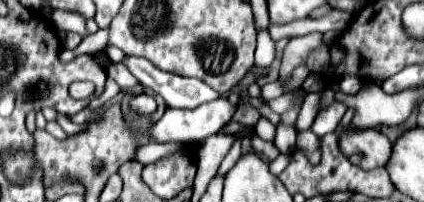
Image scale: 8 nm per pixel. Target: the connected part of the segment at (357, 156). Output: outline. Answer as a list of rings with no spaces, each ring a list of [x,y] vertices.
[[[376,129],[366,131],[344,131],[338,139],[340,151],[364,171],[386,167],[392,157],[392,143]]]

